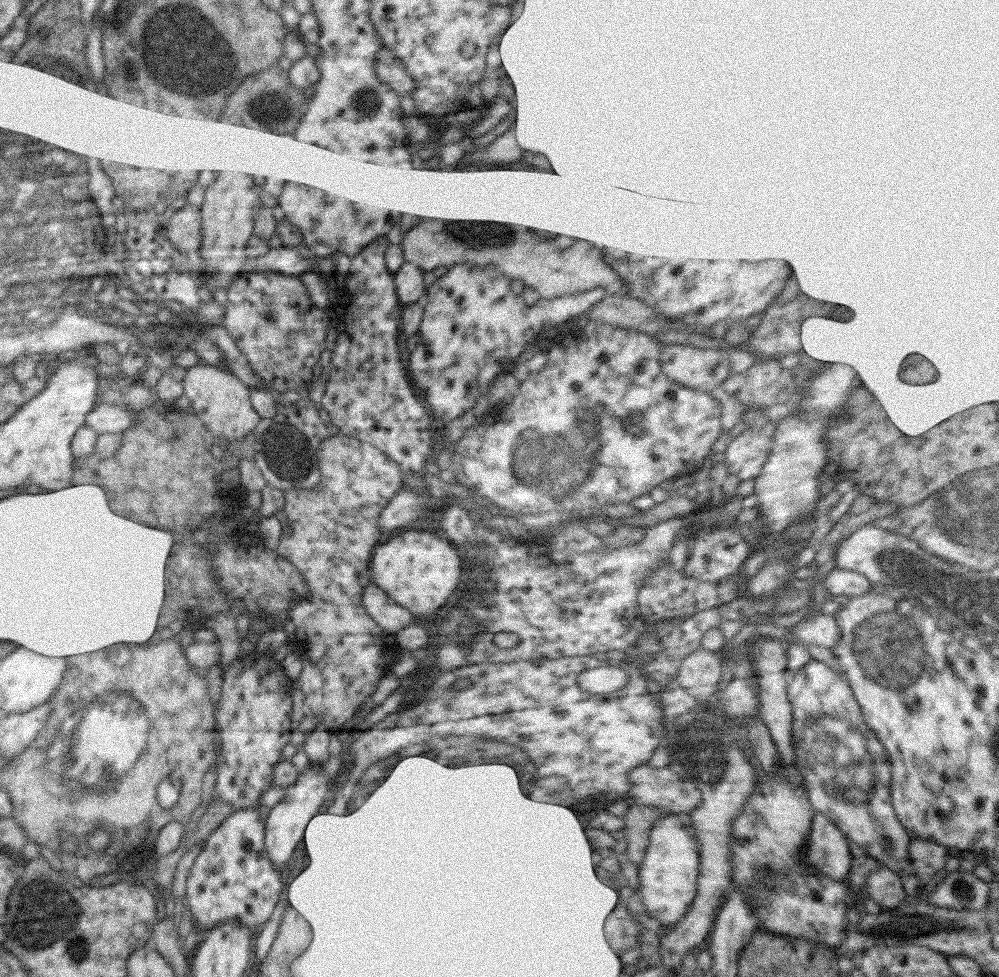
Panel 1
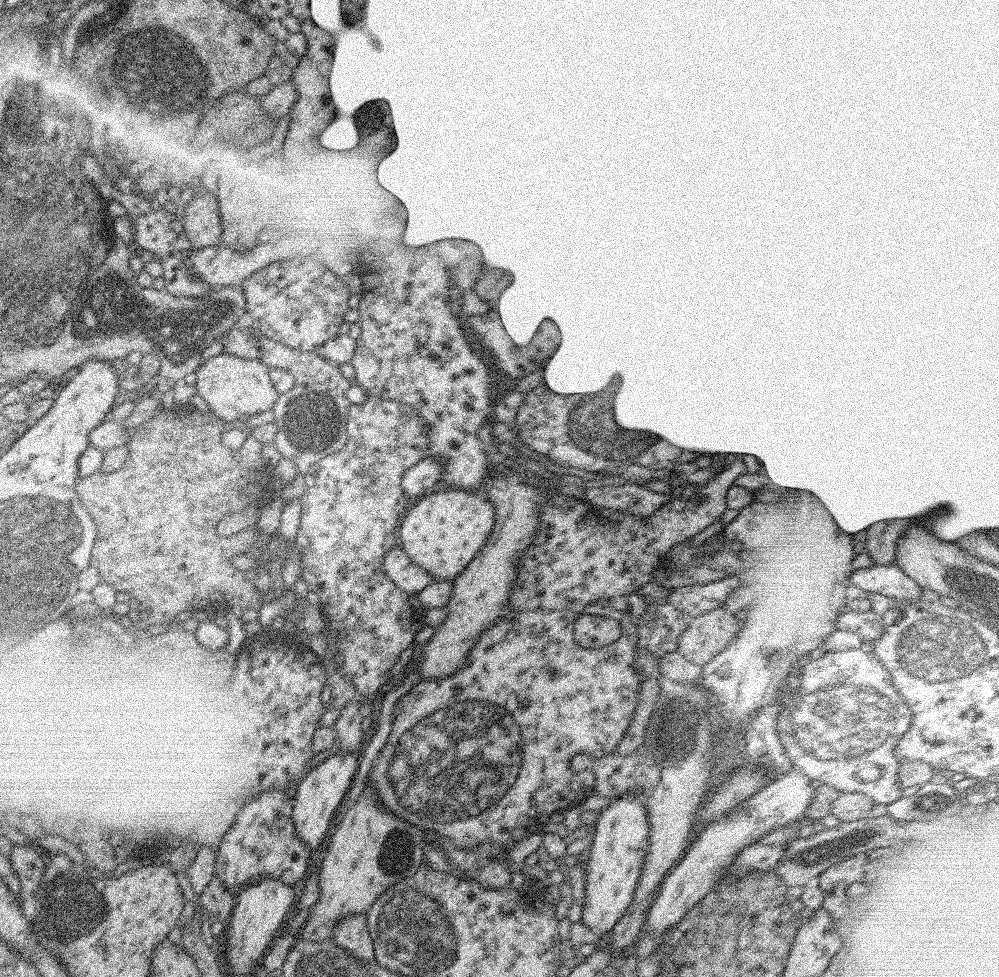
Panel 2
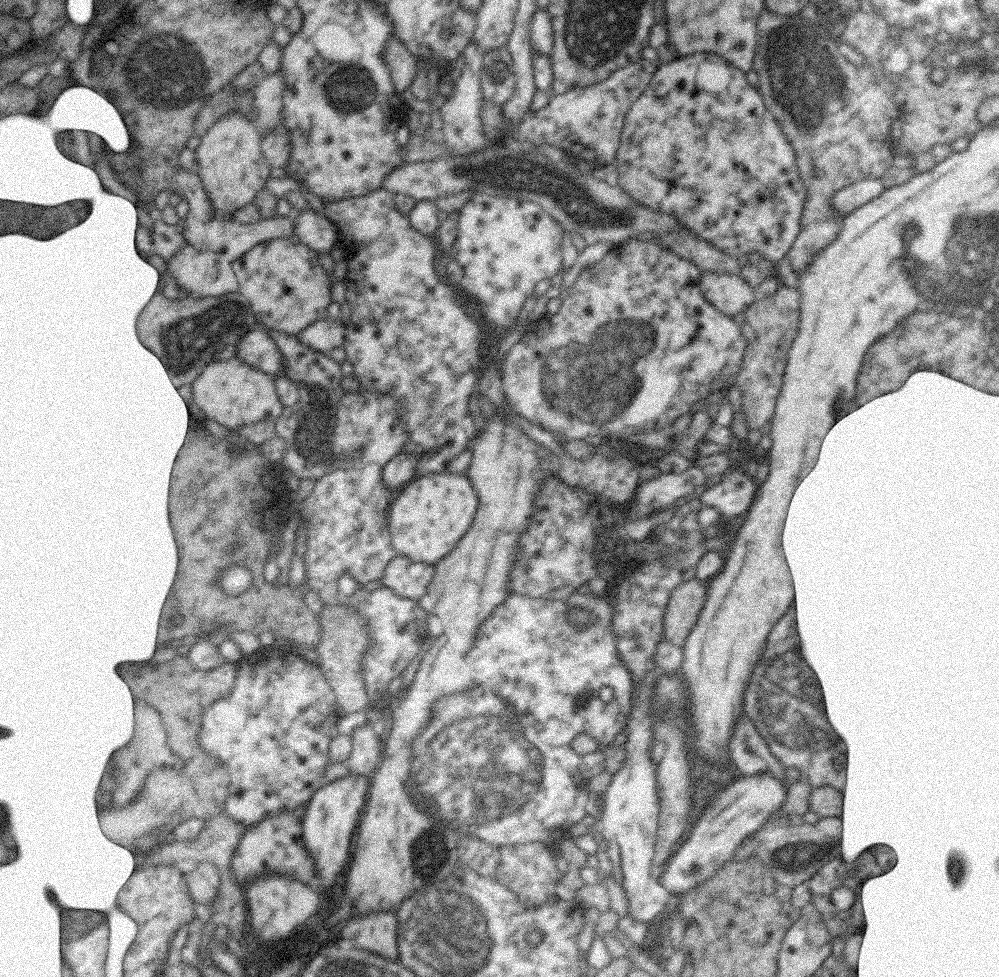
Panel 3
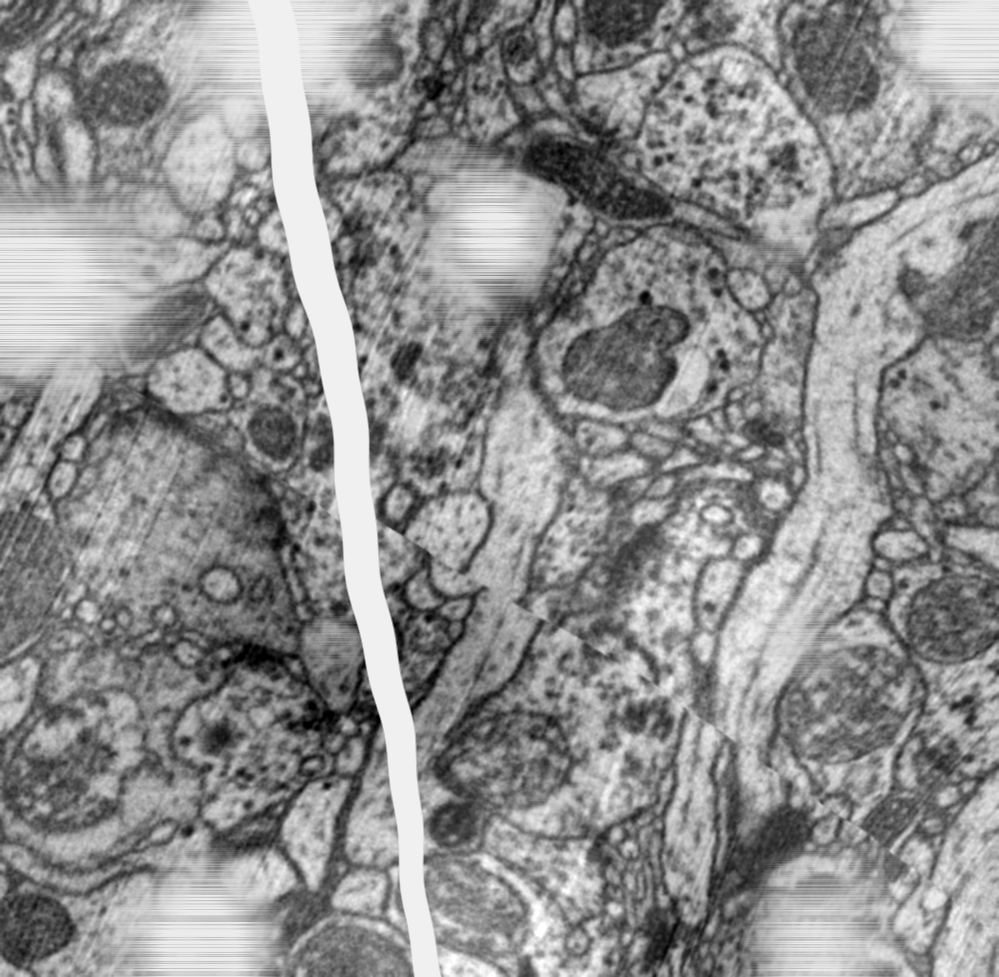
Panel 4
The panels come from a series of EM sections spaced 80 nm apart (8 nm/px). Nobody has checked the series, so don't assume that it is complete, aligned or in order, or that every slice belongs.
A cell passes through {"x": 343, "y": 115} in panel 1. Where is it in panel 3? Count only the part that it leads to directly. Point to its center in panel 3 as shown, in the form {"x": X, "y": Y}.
{"x": 340, "y": 103}

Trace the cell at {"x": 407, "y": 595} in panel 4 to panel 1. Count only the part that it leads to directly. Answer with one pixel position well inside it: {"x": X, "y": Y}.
{"x": 382, "y": 609}

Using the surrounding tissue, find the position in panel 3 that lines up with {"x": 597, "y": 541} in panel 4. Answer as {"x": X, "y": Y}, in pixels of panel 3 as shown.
{"x": 581, "y": 560}

